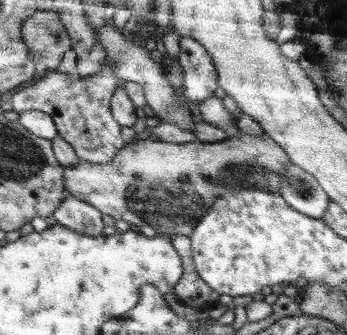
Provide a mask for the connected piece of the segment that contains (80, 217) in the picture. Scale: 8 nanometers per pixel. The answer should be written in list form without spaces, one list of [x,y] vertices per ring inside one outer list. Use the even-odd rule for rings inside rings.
[[[71,196],[66,198],[62,206],[54,212],[54,218],[62,226],[75,230],[80,234],[98,237],[104,224],[102,224],[103,211],[98,210],[89,202]]]

